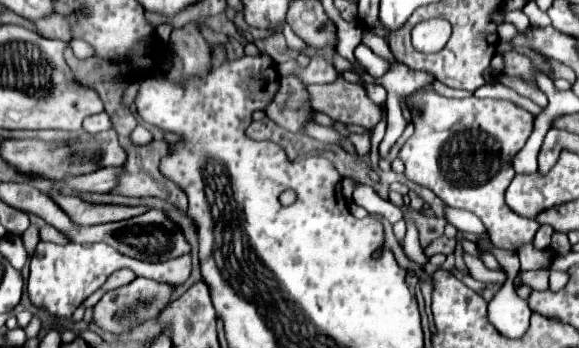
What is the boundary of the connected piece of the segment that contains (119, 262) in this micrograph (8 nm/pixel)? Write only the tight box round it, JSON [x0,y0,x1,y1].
[28,242,192,318]

